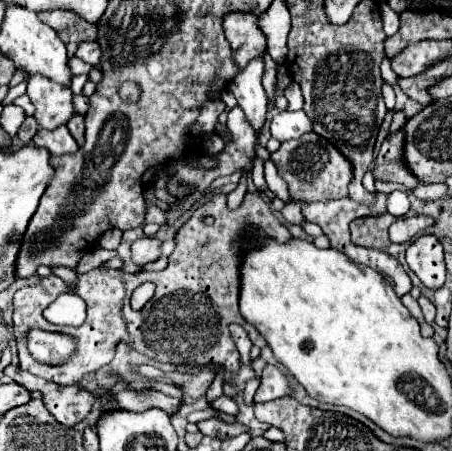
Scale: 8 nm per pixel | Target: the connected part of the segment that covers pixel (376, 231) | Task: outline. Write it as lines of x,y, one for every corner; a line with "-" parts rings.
389,213
377,215
377,217
363,217
363,219
355,219
351,223
351,241
355,245
363,245
369,249
377,249
377,251
387,251
389,255
393,255
401,265
405,265
405,251
409,247
409,243
391,243
389,241
389,225
395,223
397,219

